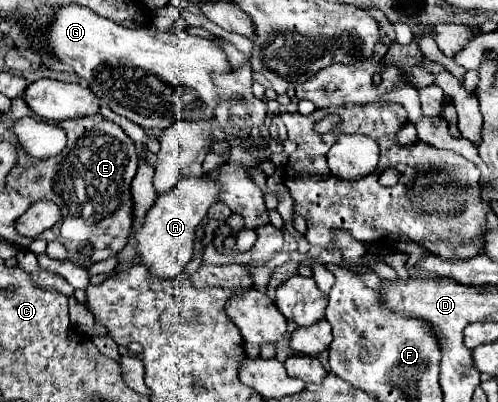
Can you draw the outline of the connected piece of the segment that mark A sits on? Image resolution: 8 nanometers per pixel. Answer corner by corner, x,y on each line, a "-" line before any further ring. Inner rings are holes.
203,174
199,178
185,178
169,192
157,196
153,208
145,216
143,228
135,234
137,252
153,276
175,278
183,272
187,262
193,258
197,230
205,220
209,206
215,202
215,196
221,192
221,186
219,180

